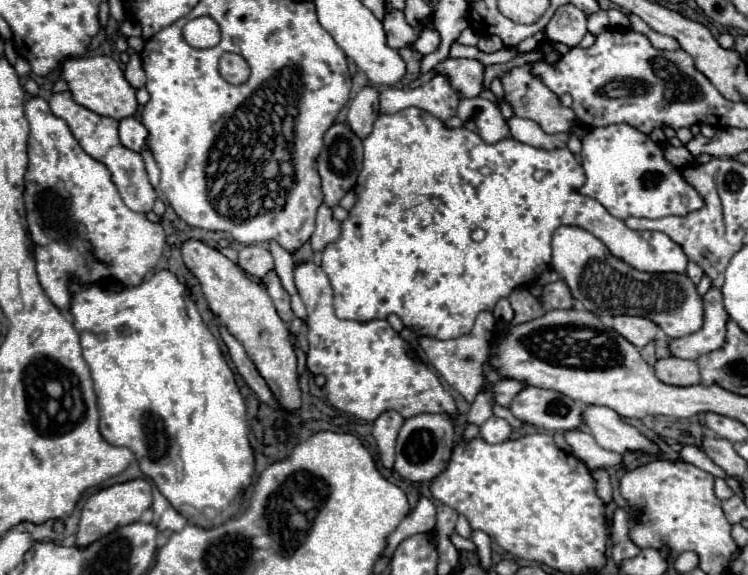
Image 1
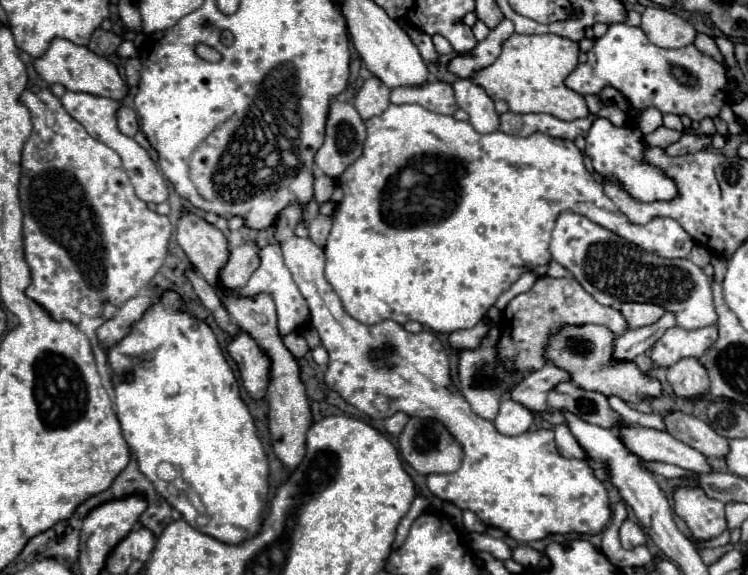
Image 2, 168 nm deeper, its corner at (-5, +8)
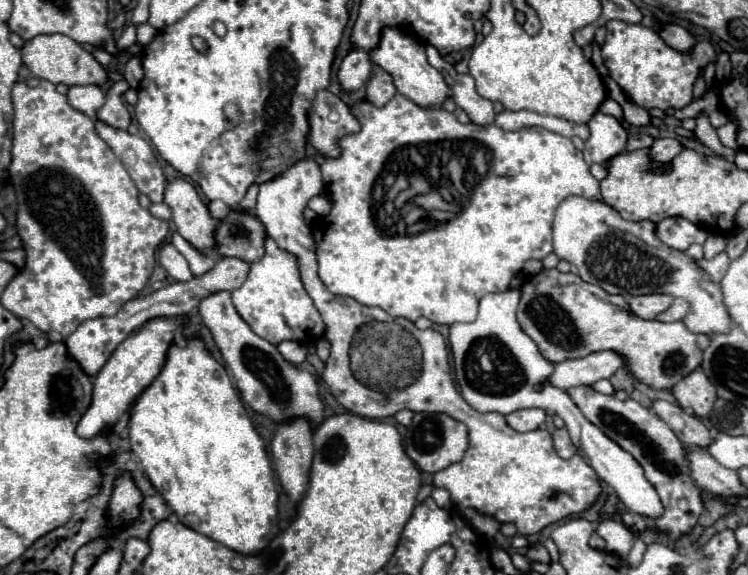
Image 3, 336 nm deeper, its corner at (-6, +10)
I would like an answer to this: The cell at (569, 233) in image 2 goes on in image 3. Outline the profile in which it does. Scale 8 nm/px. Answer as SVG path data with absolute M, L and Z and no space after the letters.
M568 196L556 210L552 234L554 234L554 254L560 260L568 260L578 268L584 282L596 284L608 294L638 296L638 294L668 294L674 298L684 298L690 304L690 312L684 318L688 330L698 334L718 334L728 332L732 326L730 314L722 302L720 286L716 286L710 276L684 252L672 250L664 244L650 246L632 232L624 232L622 226L614 228L604 222L622 220L612 206L586 200L580 196Z

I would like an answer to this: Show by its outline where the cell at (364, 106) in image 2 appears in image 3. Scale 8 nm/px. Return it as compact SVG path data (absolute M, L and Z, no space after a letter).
M374 70L372 78L366 84L366 100L382 108L394 94L396 94L396 88L392 84L390 74L386 74L384 70Z

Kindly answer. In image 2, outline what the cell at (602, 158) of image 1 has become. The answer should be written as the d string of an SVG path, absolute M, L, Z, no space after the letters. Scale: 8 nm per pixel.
M595 118L595 124L591 124L589 134L585 136L587 144L583 154L591 158L595 172L601 178L613 178L623 182L625 190L641 202L655 202L655 200L673 200L677 196L677 186L671 178L667 178L661 170L655 166L643 162L645 144L643 134L635 126L613 126L607 118Z

